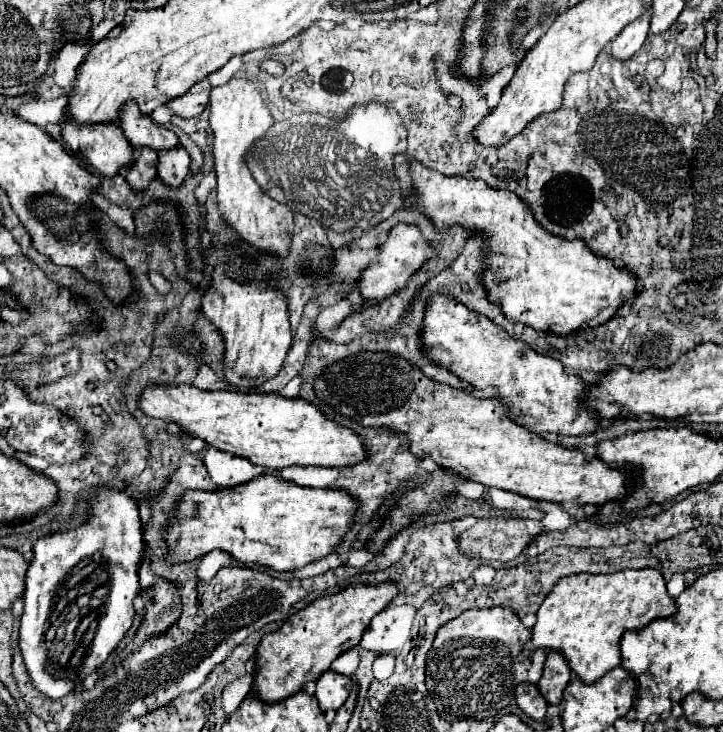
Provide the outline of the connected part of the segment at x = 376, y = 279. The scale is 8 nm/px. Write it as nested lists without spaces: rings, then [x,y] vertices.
[[[397,224],[387,240],[381,244],[379,254],[377,254],[377,264],[369,264],[367,270],[361,274],[359,282],[357,282],[357,290],[361,294],[361,298],[369,304],[377,304],[381,300],[385,300],[387,296],[391,296],[395,290],[403,288],[407,284],[407,280],[421,268],[421,264],[425,264],[425,260],[429,256],[437,254],[421,236],[421,232],[417,232],[415,226],[409,224]]]

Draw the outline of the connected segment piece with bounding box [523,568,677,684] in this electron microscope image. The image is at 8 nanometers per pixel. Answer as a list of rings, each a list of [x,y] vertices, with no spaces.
[[[621,570],[617,574],[573,574],[561,578],[537,610],[533,636],[523,649],[528,657],[535,648],[559,650],[569,660],[571,672],[585,684],[593,684],[611,668],[621,664],[621,636],[627,630],[641,630],[657,618],[677,612],[675,600],[667,594],[665,578],[657,570]]]

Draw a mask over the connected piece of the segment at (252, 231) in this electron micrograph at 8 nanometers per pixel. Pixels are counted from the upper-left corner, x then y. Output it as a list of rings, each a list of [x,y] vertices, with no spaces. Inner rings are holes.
[[[231,78],[227,84],[213,88],[209,104],[209,124],[215,134],[213,156],[219,182],[217,202],[221,218],[239,234],[245,244],[253,246],[257,252],[287,256],[293,232],[293,212],[289,210],[289,206],[283,206],[261,192],[243,160],[245,152],[269,130],[269,124],[273,124],[273,116],[265,100],[261,98],[257,84],[247,78]]]

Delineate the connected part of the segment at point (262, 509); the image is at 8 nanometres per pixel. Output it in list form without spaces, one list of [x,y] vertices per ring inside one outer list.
[[[267,474],[249,480],[249,484],[215,492],[187,490],[169,512],[169,524],[163,530],[163,540],[167,544],[169,564],[189,562],[205,556],[211,550],[223,550],[241,564],[261,564],[279,572],[287,572],[327,556],[343,540],[343,534],[351,528],[351,522],[353,504],[349,504],[349,496],[345,496],[345,492],[333,492],[331,488],[303,488]]]

